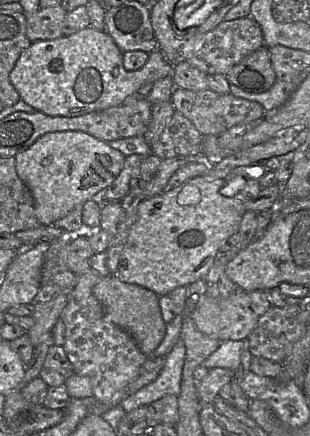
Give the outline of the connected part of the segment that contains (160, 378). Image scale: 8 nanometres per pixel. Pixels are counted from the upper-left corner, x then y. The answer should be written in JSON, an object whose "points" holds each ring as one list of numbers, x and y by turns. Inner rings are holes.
{"points":[[180,339,172,351,166,356,165,364,158,376,120,403,125,413,148,405,165,395,175,395,178,397,181,391,185,358,185,343]]}

